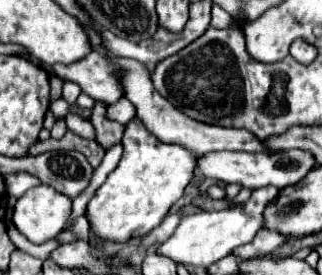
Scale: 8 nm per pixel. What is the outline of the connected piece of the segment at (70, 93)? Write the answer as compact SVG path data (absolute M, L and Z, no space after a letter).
M63 83L63 99L67 101L67 103L75 103L77 101L77 97L81 95L81 89L79 89L79 85L75 85L75 83Z

